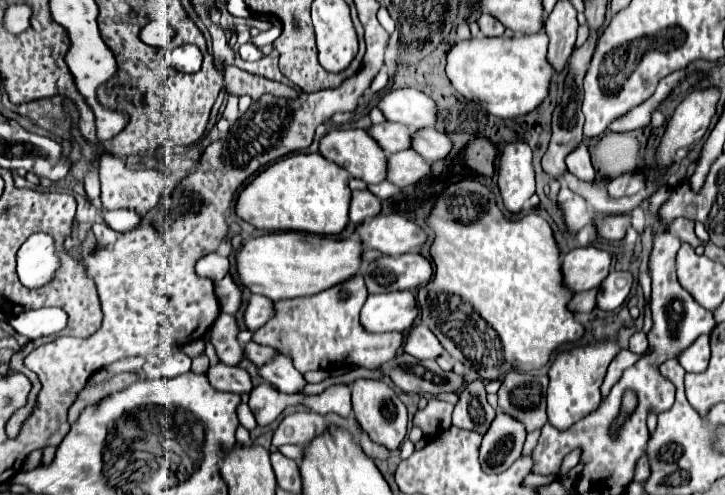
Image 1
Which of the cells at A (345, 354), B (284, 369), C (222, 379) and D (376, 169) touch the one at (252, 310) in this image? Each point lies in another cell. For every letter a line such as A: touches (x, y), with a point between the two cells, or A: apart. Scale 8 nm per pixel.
A: touches (268, 319)
B: apart
C: apart
D: apart

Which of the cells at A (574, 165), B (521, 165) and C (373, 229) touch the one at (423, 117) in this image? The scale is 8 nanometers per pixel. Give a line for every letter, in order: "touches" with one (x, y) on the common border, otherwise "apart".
A: apart
B: apart
C: apart

